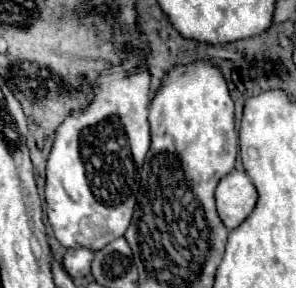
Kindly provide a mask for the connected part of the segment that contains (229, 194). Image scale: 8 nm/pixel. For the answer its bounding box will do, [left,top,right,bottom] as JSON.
[215,170,257,230]

